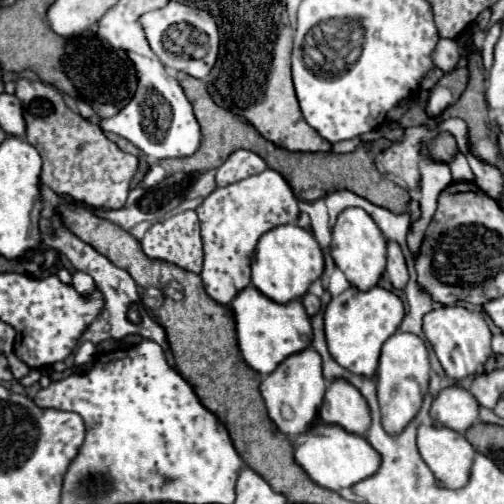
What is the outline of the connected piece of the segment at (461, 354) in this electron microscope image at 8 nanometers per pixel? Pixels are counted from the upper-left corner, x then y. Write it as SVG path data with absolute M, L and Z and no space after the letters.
M438 307L432 309L423 318L423 333L430 345L434 347L434 353L444 369L444 373L450 379L464 379L468 375L476 375L486 359L492 355L490 349L490 329L484 321L484 317L474 311L474 309L464 309L464 307Z

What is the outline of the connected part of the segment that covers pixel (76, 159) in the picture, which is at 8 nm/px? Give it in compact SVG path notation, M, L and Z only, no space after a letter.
M18 79L16 97L22 103L26 121L24 139L42 157L40 183L48 185L62 197L86 203L94 209L122 209L128 199L138 159L112 143L96 123L90 123L82 115L70 111L54 87L40 81Z

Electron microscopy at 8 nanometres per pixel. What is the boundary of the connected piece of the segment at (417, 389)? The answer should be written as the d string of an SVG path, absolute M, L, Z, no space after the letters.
M396 331L386 343L384 343L384 355L380 355L380 365L376 373L376 385L378 385L378 403L382 413L382 427L390 435L402 433L402 429L416 417L416 413L422 407L424 395L428 393L428 349L424 341L412 333Z

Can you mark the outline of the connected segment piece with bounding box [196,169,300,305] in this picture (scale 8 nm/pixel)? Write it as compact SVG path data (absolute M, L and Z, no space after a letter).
M266 169L228 187L214 189L198 205L196 213L204 243L204 267L200 277L206 293L222 305L228 305L244 287L250 285L250 265L258 239L282 223L296 223L300 217L298 199L294 197L288 181L274 169Z

